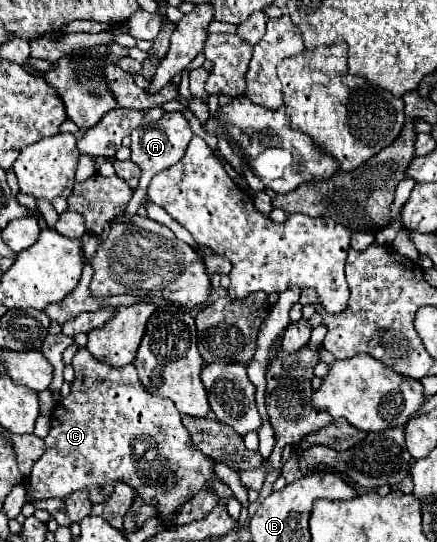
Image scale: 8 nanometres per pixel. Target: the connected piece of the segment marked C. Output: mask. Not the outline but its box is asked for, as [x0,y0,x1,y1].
[27,349,231,519]

